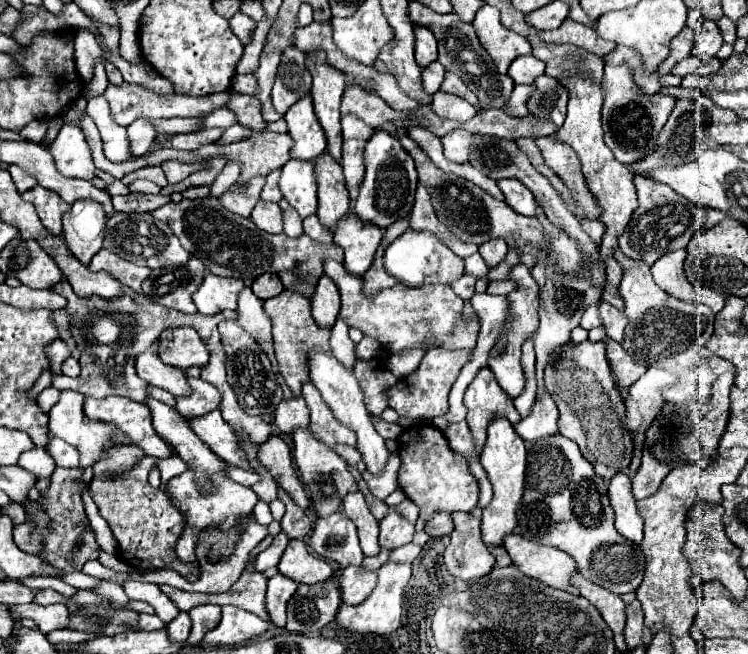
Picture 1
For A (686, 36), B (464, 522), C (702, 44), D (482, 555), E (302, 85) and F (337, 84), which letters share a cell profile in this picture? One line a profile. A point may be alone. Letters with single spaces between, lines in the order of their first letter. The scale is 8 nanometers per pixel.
A
B D
C
E
F

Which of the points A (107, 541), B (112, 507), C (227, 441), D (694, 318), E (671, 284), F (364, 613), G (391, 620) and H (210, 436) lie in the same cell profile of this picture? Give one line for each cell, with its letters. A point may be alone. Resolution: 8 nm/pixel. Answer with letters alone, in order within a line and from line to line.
A
B
C H
D
E
F G

